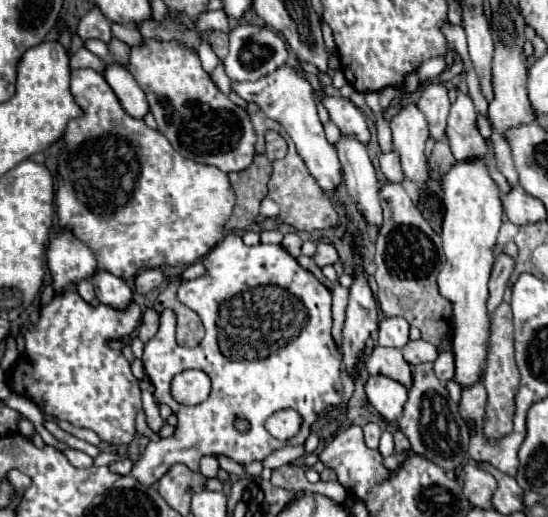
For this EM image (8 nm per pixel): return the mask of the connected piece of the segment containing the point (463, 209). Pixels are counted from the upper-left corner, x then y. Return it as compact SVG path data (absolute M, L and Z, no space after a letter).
M480 159L456 163L442 177L442 191L446 207L442 223L446 265L438 273L438 293L452 303L454 381L460 387L470 387L482 379L486 369L486 353L490 349L490 315L486 309L488 279L494 265L494 245L504 209L500 191Z

